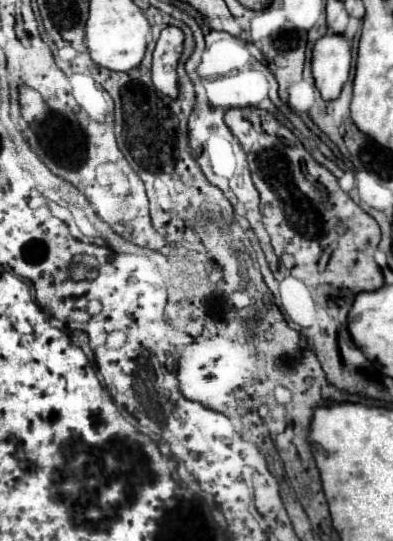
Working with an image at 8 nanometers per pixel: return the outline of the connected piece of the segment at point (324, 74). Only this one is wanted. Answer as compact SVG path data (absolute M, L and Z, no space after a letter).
M326 34L314 44L312 74L324 100L340 96L352 66L352 40L344 34Z

